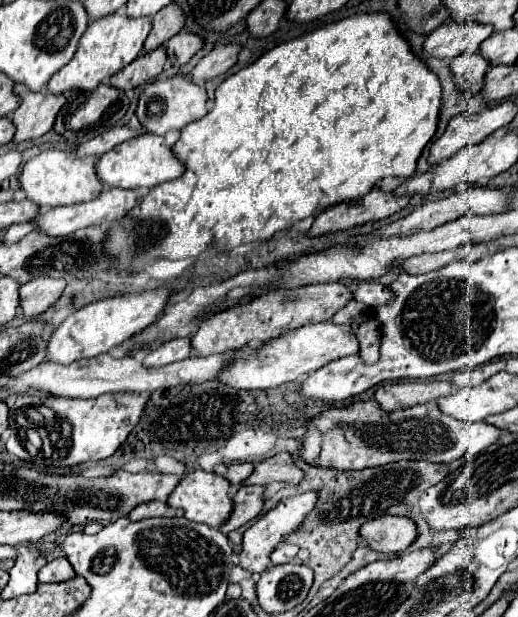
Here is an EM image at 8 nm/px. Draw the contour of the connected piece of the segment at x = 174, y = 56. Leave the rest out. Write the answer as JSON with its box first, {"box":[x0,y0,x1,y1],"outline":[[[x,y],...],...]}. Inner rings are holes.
{"box":[165,31,203,67],"outline":[[[181,31],[175,37],[171,37],[165,47],[167,47],[167,55],[169,55],[171,65],[173,67],[181,67],[203,47],[203,41],[195,33]]]}

